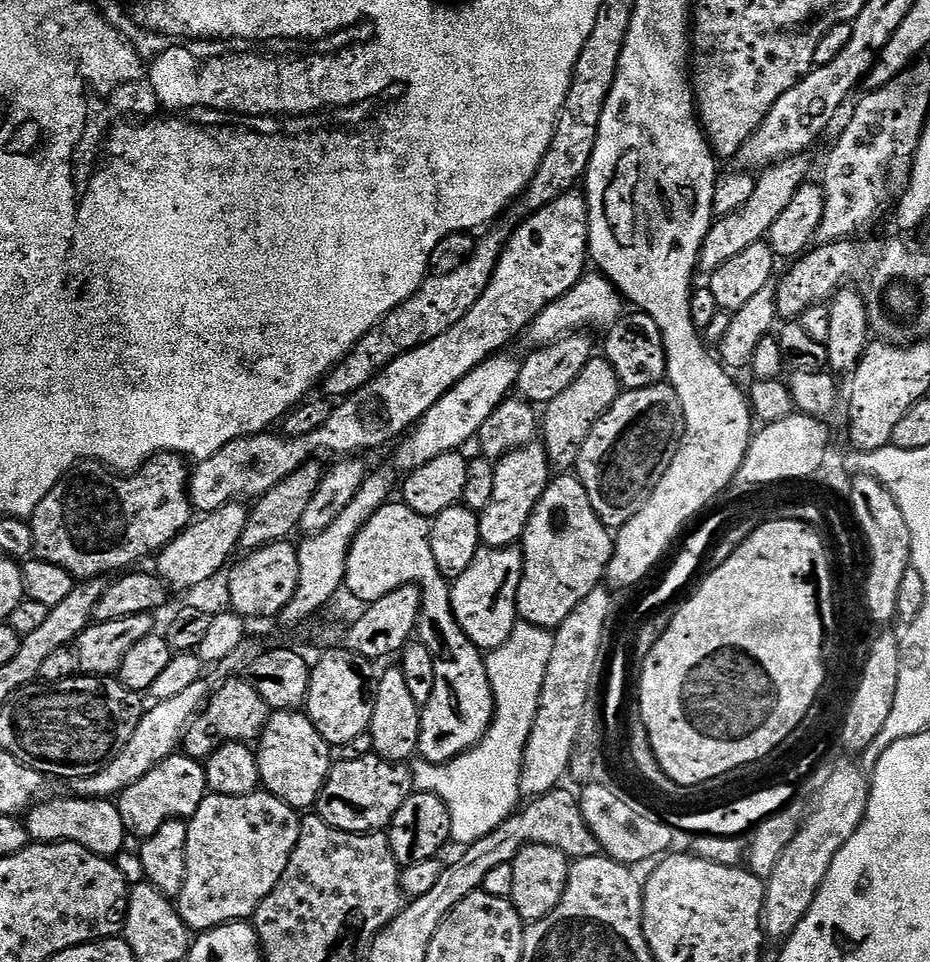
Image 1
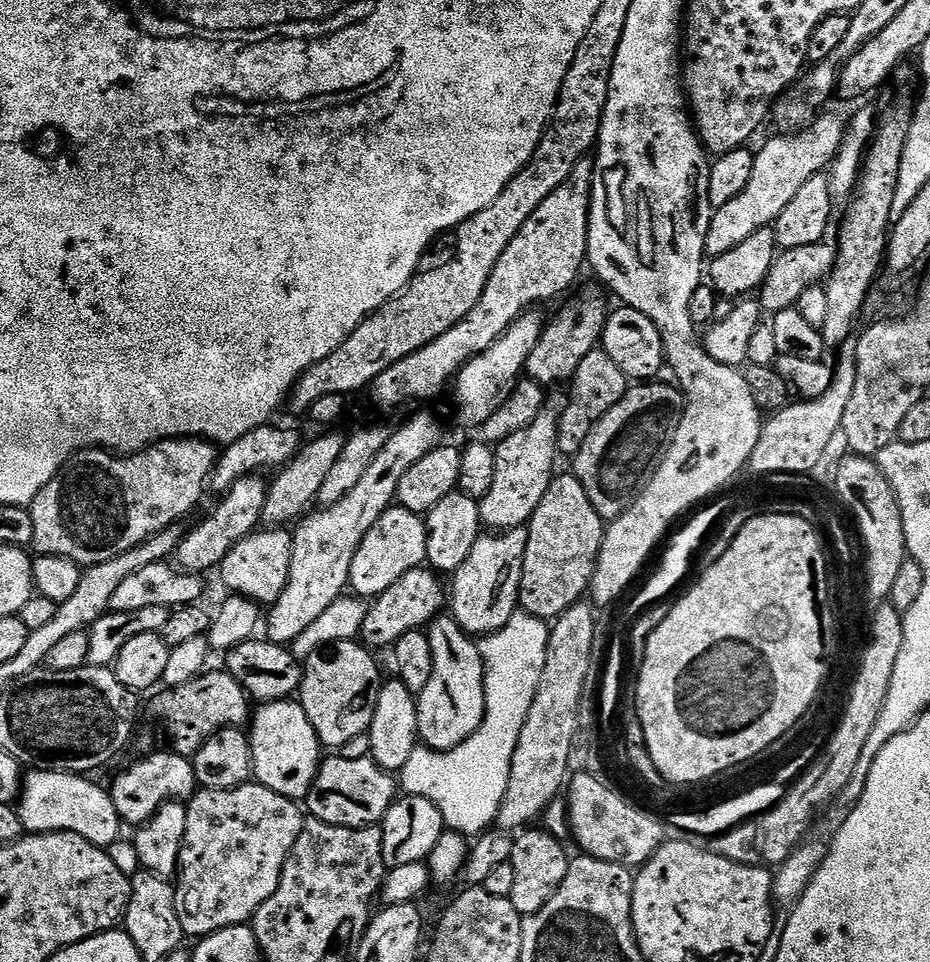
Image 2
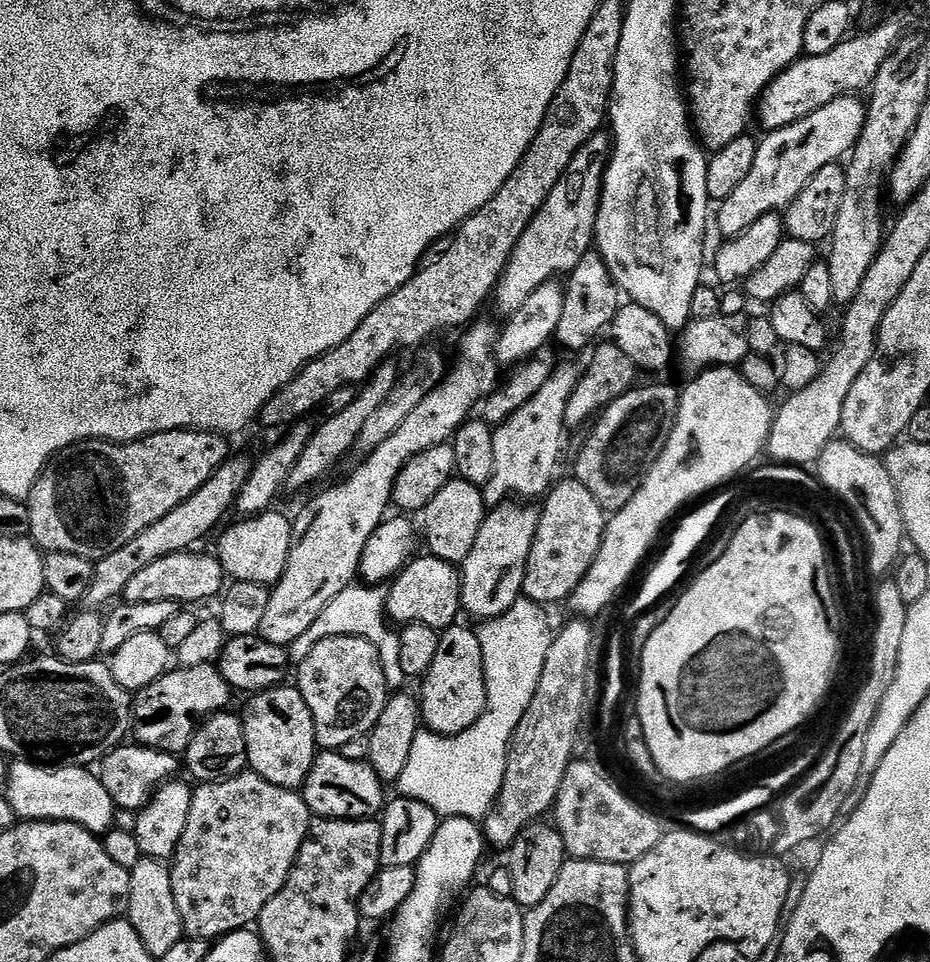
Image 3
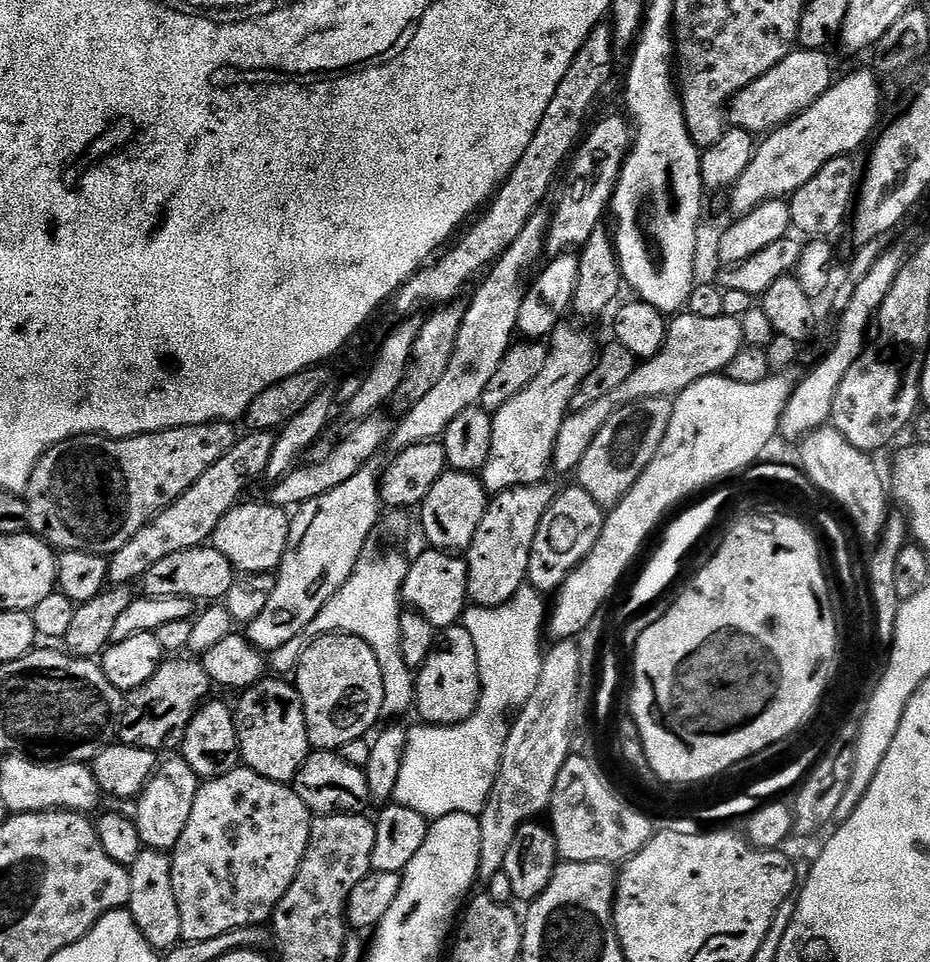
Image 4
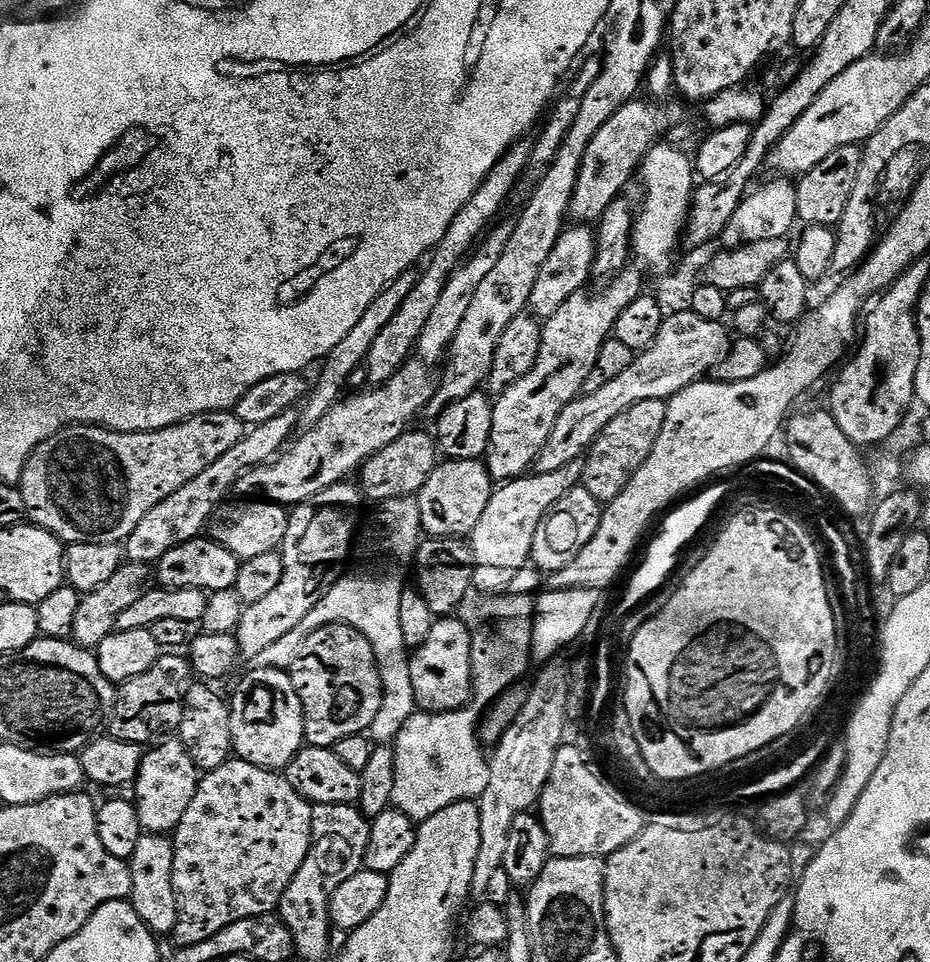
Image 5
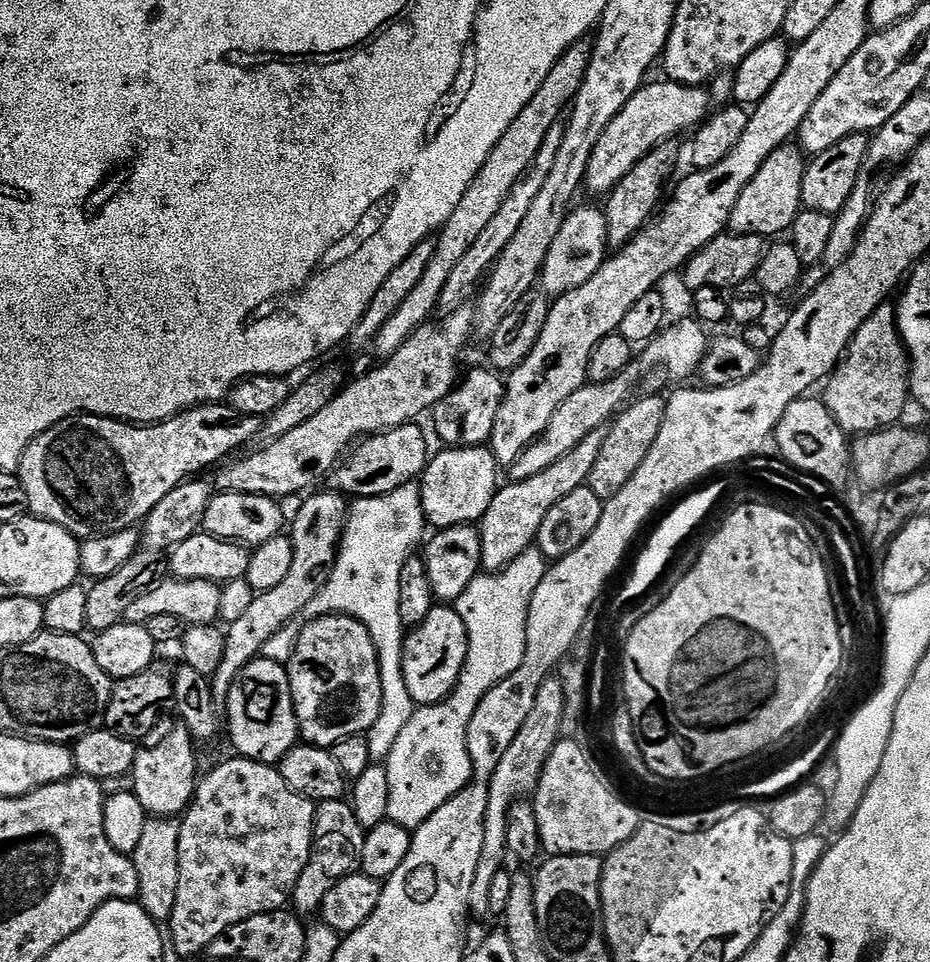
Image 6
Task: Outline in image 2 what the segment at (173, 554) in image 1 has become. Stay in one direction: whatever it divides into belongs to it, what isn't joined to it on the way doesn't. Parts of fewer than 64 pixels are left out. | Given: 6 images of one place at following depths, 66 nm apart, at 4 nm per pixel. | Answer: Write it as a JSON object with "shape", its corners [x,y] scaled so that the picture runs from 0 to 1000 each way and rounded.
{"shape":[[[272,493],[261,495],[252,501],[244,511],[240,512],[237,525],[233,526],[215,545],[211,546],[205,552],[202,551],[196,559],[189,575],[189,582],[195,591],[205,594],[212,597],[218,596],[217,593],[226,590],[231,591],[239,580],[246,575],[260,559],[265,558],[271,552],[274,552],[281,544],[284,526],[286,524],[286,514],[288,512],[289,500],[283,494]]]}

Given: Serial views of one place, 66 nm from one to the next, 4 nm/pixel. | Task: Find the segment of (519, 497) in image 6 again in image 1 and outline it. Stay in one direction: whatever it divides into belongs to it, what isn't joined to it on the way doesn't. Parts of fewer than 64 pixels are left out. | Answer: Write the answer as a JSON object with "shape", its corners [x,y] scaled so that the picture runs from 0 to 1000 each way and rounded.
{"shape":[[[558,569],[523,570],[512,573],[512,579],[496,599],[485,604],[486,631],[484,635],[497,651],[501,663],[517,676],[528,676],[540,672],[544,663],[554,655],[555,619],[559,602],[563,596],[563,579]]]}

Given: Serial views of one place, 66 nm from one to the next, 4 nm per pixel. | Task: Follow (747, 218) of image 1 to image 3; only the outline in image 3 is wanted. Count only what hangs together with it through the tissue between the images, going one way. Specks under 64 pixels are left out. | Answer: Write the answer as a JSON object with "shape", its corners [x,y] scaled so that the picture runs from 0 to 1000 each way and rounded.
{"shape":[[[919,99],[903,100],[897,106],[884,110],[884,114],[875,114],[875,119],[841,135],[825,138],[820,142],[823,146],[818,144],[815,149],[815,160],[811,160],[811,173],[806,181],[802,181],[802,185],[790,195],[789,202],[785,202],[785,206],[773,209],[775,246],[786,247],[798,243],[798,239],[811,235],[815,227],[838,221],[852,212],[854,206],[858,206],[858,202],[862,202],[862,193],[867,193],[867,189],[871,189],[871,185],[875,185],[875,181],[880,181],[884,173],[906,167],[915,159],[916,153],[920,151],[927,139],[930,115],[931,108],[928,103],[925,104]]]}

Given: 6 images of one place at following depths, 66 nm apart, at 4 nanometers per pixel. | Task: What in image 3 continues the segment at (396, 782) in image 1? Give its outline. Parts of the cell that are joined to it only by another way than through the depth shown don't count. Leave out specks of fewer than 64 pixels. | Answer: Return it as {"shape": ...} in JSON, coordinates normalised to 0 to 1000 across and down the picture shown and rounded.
{"shape":[[[348,780],[341,785],[329,809],[325,826],[337,849],[351,852],[394,852],[410,847],[415,836],[415,816],[395,792],[376,792],[365,780]]]}

